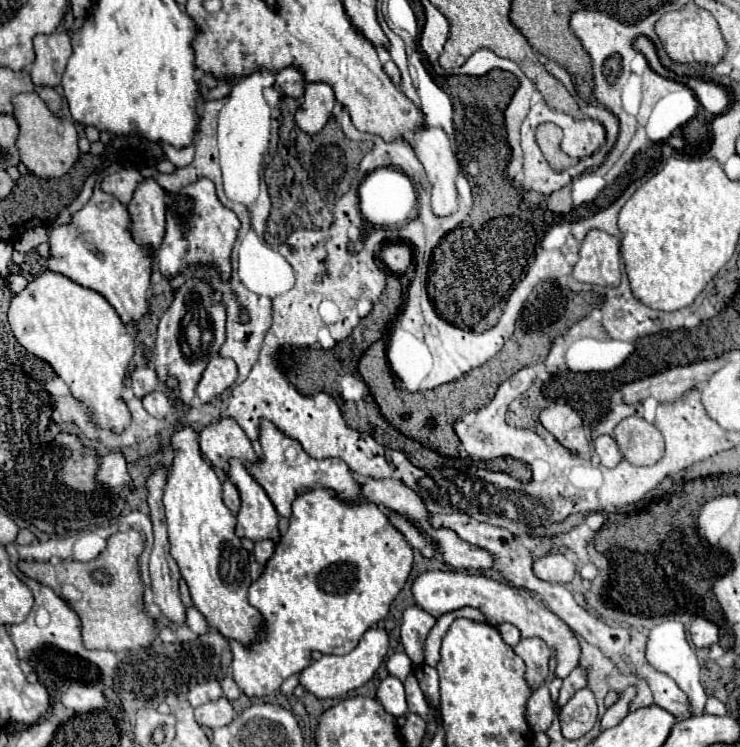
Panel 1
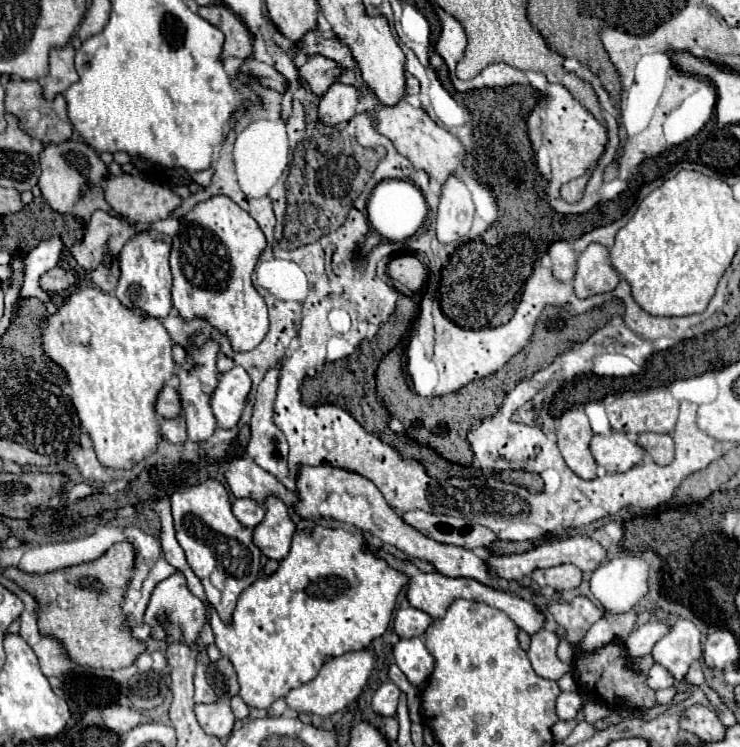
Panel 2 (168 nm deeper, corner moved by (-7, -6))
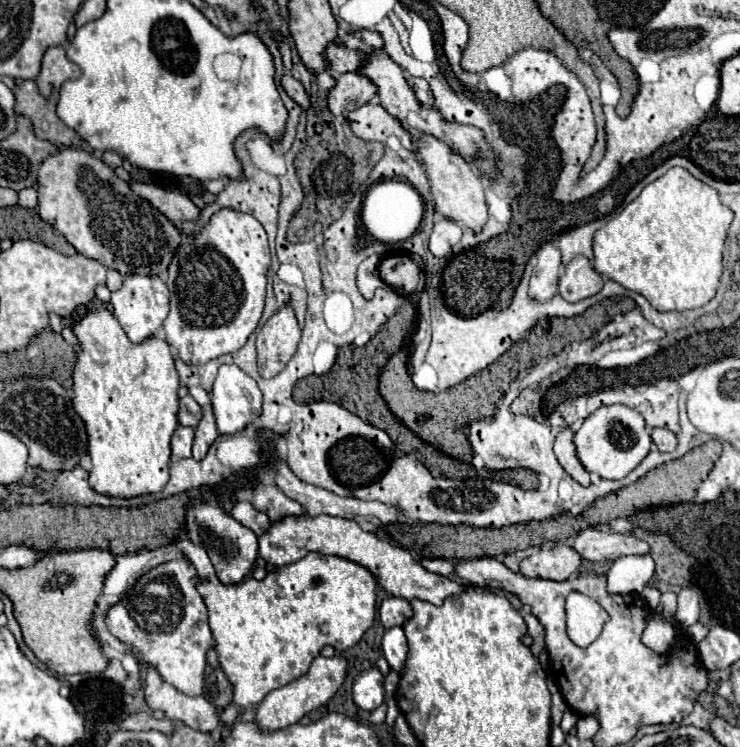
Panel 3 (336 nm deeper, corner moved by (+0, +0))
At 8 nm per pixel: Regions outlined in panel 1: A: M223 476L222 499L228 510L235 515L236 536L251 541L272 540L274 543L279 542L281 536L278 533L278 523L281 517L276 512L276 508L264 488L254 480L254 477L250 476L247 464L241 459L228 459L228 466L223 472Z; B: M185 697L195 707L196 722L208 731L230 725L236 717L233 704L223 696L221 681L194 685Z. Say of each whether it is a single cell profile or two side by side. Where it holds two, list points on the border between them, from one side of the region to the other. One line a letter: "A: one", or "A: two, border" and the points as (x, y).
A: two, border (224, 478), (226, 477), (229, 480), (239, 495), (239, 507), (236, 515)
B: two, border (222, 695), (208, 701), (195, 707)

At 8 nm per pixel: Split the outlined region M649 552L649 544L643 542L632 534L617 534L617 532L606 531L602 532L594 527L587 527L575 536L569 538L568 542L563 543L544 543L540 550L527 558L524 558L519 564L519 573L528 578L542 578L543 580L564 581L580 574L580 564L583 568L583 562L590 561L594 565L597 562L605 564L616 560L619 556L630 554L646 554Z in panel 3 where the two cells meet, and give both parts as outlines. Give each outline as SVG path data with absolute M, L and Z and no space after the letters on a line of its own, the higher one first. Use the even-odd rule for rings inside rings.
M587 527L575 536L569 538L568 546L581 556L582 562L590 561L605 564L616 560L619 556L630 554L646 554L649 544L643 542L632 534L617 534L617 532L602 532L594 527Z
M568 542L544 543L540 550L519 564L519 573L528 578L564 581L580 574L583 562L578 552L568 546Z

